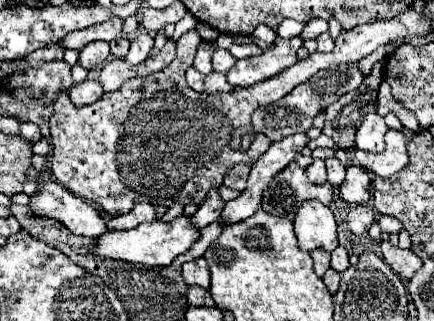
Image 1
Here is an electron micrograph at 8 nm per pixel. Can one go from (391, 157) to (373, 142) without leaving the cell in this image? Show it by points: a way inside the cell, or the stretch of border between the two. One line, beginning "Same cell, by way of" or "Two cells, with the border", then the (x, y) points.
Two cells, with the border (354, 148), (363, 151), (368, 151), (369, 153), (374, 154), (382, 153), (386, 147), (386, 134), (387, 131), (389, 131), (390, 129)

